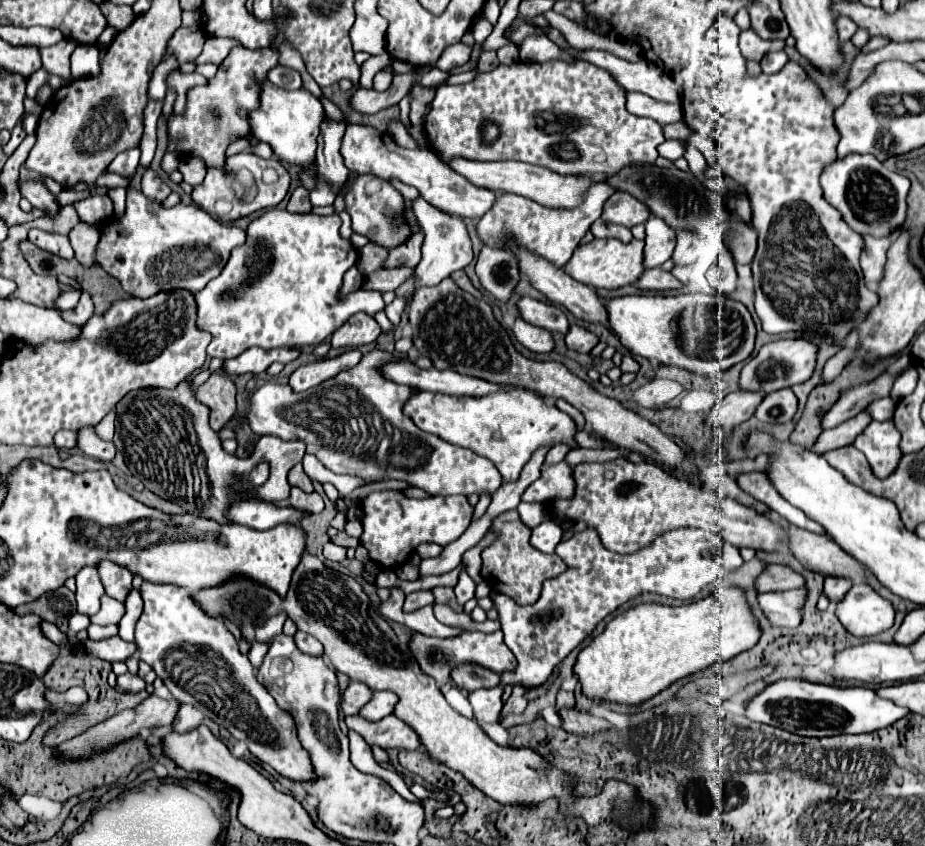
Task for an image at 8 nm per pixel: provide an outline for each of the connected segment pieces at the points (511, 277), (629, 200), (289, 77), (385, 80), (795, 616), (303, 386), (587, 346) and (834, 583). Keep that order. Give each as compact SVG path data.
M484 246L476 264L476 274L482 286L496 296L496 300L506 302L520 280L518 260L500 248Z
M616 192L604 208L602 220L604 222L614 222L614 224L622 224L626 228L632 228L636 224L644 224L650 218L650 210L636 200L634 196L630 196L628 192Z
M274 66L268 72L268 80L272 80L276 86L282 86L286 90L296 90L302 86L300 72L292 70L292 68L284 68L284 66Z
M377 73L373 79L373 88L374 90L387 90L393 79L394 73Z
M806 588L786 592L766 592L758 596L762 612L774 626L796 628L802 622L802 608L806 602Z
M348 350L348 352L340 354L338 358L324 358L324 360L312 362L312 364L304 364L290 376L288 384L294 392L304 392L308 388L318 386L320 382L324 382L328 378L334 378L342 370L350 370L354 364L358 364L360 358L362 358L362 354L358 350Z
M574 324L570 328L570 332L566 334L566 346L576 350L576 352L582 352L582 354L588 354L596 344L598 344L598 336L578 324Z
M826 576L824 578L824 594L834 602L842 600L842 596L850 590L850 586L852 586L850 578L842 578L842 576Z

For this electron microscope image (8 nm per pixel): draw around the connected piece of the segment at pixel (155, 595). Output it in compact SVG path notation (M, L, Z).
M144 580L140 586L144 612L136 622L138 658L152 666L170 694L198 708L206 718L226 728L236 740L244 740L248 750L278 774L292 782L316 782L310 754L298 742L292 716L278 708L274 698L256 680L248 656L240 654L238 640L228 628L204 612L196 614L196 600L190 592L174 584L154 584Z

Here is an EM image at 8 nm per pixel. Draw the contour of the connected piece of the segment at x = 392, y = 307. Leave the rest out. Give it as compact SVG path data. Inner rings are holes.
M394 298L394 302L384 308L386 314L388 314L388 318L390 318L390 322L394 326L400 324L400 316L402 316L402 312L404 312L406 306L408 306L408 298Z

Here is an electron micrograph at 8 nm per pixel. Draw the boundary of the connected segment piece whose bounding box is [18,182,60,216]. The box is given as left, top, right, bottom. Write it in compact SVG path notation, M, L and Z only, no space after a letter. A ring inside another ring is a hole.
M18 182L18 188L20 188L20 194L32 206L50 212L50 216L56 216L60 212L60 206L58 206L56 196L50 194L44 184L40 184L40 182Z

